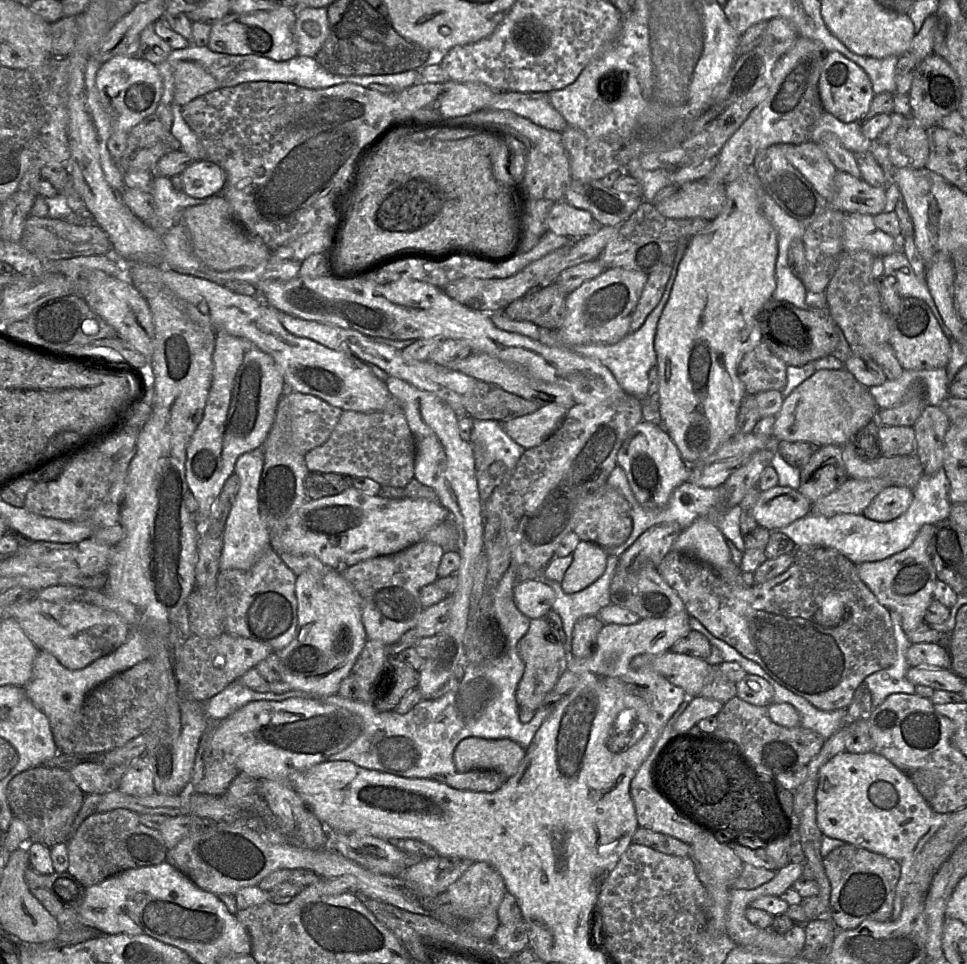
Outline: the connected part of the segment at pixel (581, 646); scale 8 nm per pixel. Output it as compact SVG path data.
M598 616L580 618L573 629L572 655L577 658L590 657L597 648L597 638L604 623Z

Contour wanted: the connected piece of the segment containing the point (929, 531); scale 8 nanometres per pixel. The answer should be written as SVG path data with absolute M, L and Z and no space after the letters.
M923 525L912 544L899 553L884 560L857 564L857 573L861 581L873 592L880 604L901 616L902 628L907 635L924 623L925 612L934 599L937 577L929 554L934 526Z

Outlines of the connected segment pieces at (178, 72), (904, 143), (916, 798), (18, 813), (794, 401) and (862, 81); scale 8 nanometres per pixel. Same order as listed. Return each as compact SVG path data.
M177 61L173 64L173 101L181 106L198 96L221 88L221 83L199 65L191 61Z
M912 116L906 118L888 148L889 159L895 168L926 167L929 157L927 132Z
M874 751L838 753L819 770L816 821L824 836L900 862L930 830L934 811L908 775Z
M39 765L11 779L6 788L6 799L13 816L27 825L30 842L51 847L65 842L69 837L70 828L83 802L83 792L65 769Z
M845 368L822 369L802 382L784 399L781 410L776 415L771 435L778 442L814 442L820 446L841 446L851 440L862 427L878 421L878 408L868 388L860 384Z
M837 51L827 52L823 60L818 92L824 110L844 123L861 122L875 97L872 82L867 73Z

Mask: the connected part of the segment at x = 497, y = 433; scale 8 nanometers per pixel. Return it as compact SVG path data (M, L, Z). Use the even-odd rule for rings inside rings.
M475 420L470 443L473 448L480 447L480 458L475 461L475 472L480 501L486 503L494 490L510 479L525 449L496 420Z

